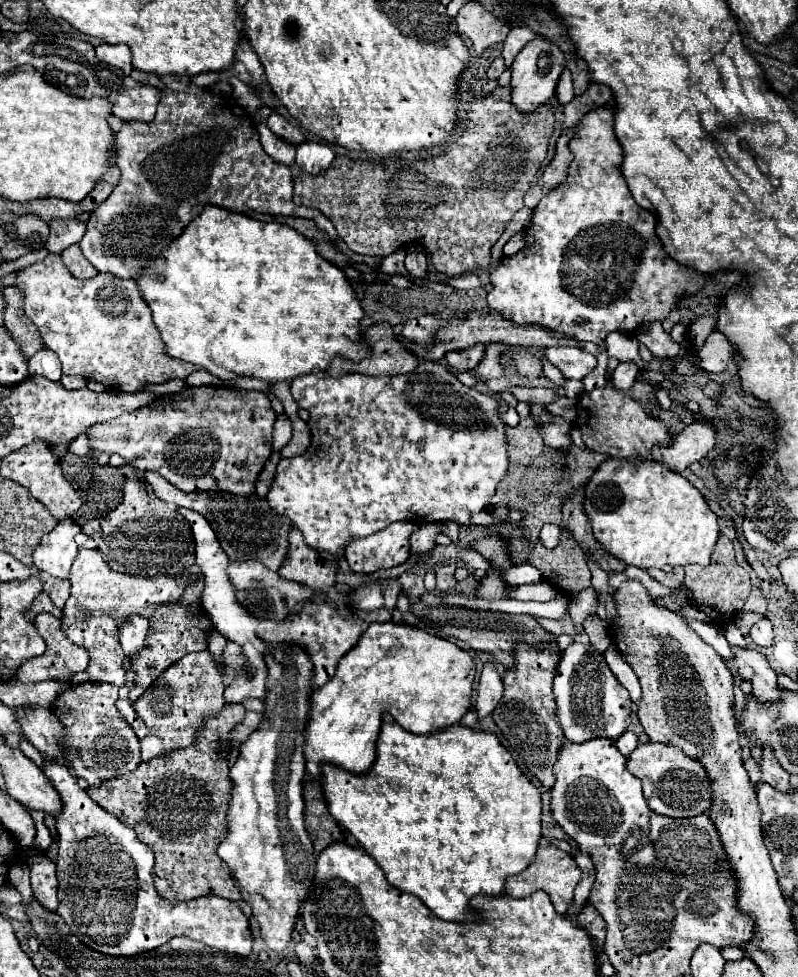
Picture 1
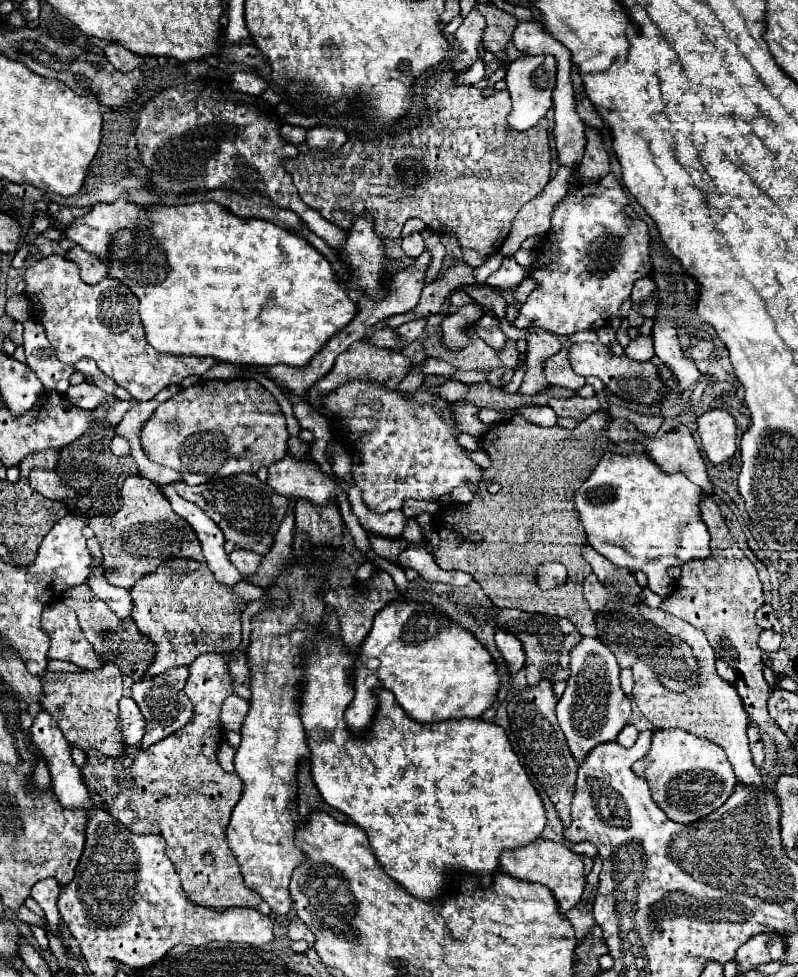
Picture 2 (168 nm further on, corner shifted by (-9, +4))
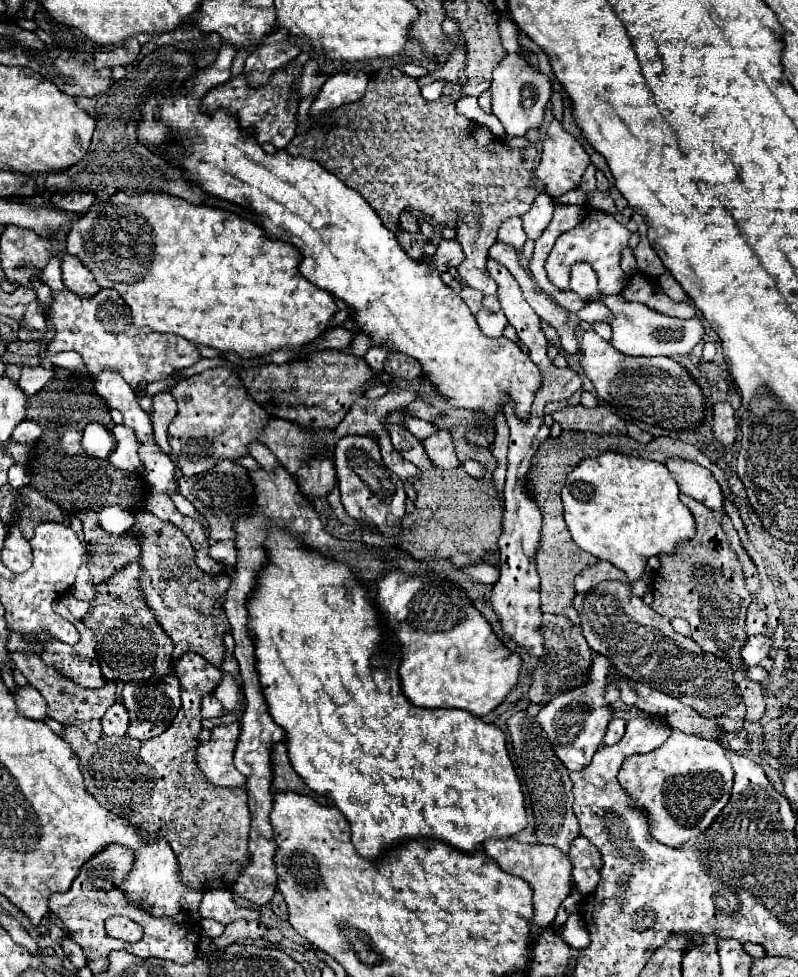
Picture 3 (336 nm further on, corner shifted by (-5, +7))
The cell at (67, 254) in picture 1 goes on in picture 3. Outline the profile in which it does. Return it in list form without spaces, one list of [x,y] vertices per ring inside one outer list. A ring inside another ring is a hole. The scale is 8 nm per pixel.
[[[63,254],[61,270],[63,270],[63,282],[69,290],[73,290],[81,296],[91,296],[91,294],[99,292],[99,284],[95,282],[93,274],[87,270],[87,266],[83,262],[79,262],[77,256]]]

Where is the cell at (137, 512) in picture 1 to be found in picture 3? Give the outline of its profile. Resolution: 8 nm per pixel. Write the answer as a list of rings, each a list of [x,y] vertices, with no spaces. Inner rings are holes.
[[[103,532],[103,536],[85,538],[91,580],[95,584],[101,584],[119,570],[123,570],[127,564],[137,562],[141,556],[139,538],[141,538],[139,534],[131,532],[127,534]]]

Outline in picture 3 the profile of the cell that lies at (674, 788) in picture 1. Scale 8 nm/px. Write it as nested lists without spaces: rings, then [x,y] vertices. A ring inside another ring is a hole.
[[[673,730],[667,742],[653,752],[629,756],[621,766],[619,782],[633,796],[635,806],[647,810],[653,838],[667,846],[681,846],[711,826],[727,804],[733,768],[725,750],[715,742]]]

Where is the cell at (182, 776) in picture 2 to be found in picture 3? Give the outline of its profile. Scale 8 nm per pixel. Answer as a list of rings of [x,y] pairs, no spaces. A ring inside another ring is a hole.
[[[183,654],[179,662],[175,662],[175,672],[181,682],[181,710],[171,724],[171,728],[165,730],[165,734],[151,738],[149,742],[139,742],[131,738],[99,738],[101,742],[91,744],[85,734],[79,728],[65,728],[63,738],[71,744],[73,754],[79,758],[79,768],[85,776],[87,790],[111,812],[121,814],[131,824],[135,824],[135,830],[145,840],[165,838],[171,846],[171,850],[177,856],[179,868],[181,868],[181,884],[191,890],[231,890],[237,876],[249,864],[249,852],[247,852],[247,838],[249,838],[249,810],[247,810],[247,794],[243,788],[223,788],[211,784],[207,778],[203,778],[199,766],[197,766],[197,746],[199,746],[199,734],[203,730],[201,722],[201,698],[207,694],[213,694],[221,680],[221,670],[211,666],[203,656],[199,654]]]

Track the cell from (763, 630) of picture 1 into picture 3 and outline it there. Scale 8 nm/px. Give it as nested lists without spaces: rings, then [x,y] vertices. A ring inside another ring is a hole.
[[[755,634],[747,638],[741,656],[747,666],[757,666],[763,658],[769,656],[769,650],[771,650],[771,640],[765,634]]]

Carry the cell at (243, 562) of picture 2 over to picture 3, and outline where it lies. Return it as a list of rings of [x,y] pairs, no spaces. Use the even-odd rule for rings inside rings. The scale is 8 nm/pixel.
[[[227,540],[227,542],[215,542],[209,548],[209,556],[217,562],[225,562],[225,564],[235,564],[237,562],[237,546],[235,542]]]

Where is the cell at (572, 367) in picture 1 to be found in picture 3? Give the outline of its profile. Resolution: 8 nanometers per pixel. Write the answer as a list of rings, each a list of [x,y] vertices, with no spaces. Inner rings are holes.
[[[593,330],[583,334],[577,356],[583,374],[595,384],[597,398],[609,402],[635,420],[643,420],[667,430],[691,430],[705,416],[705,402],[699,386],[687,368],[673,358],[627,356],[615,350]]]

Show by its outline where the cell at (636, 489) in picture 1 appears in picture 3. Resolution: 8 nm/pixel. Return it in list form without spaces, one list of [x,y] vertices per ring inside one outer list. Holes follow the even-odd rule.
[[[621,452],[585,458],[567,476],[561,498],[573,542],[581,550],[623,570],[631,582],[645,572],[651,556],[673,554],[681,542],[695,536],[693,516],[679,500],[679,484],[655,460]]]

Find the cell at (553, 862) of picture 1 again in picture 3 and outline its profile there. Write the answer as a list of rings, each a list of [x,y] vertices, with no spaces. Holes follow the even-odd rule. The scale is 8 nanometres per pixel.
[[[515,838],[503,840],[487,840],[483,842],[483,850],[509,874],[523,878],[533,886],[533,906],[535,906],[535,926],[543,928],[555,920],[557,908],[571,892],[571,860],[567,854],[557,850],[555,846],[545,844],[523,844]]]

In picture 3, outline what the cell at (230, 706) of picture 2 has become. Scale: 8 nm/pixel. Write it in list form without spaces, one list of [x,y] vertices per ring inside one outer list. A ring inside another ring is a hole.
[[[209,694],[201,700],[201,714],[203,714],[203,718],[223,716],[223,704],[213,694]]]

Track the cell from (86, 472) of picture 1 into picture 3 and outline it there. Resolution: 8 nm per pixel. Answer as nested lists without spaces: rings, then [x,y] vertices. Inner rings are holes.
[[[69,376],[65,380],[53,378],[39,392],[31,396],[27,418],[43,428],[43,436],[37,440],[27,466],[31,474],[31,488],[59,502],[59,506],[67,514],[77,514],[83,510],[99,512],[105,506],[119,506],[121,510],[139,510],[143,496],[133,496],[133,492],[141,490],[143,486],[141,476],[135,472],[119,470],[109,460],[87,456],[81,448],[83,428],[95,420],[95,414],[103,412],[101,412],[101,398],[95,394],[91,378],[85,380],[79,376]],[[81,398],[93,398],[93,402],[83,404]]]

